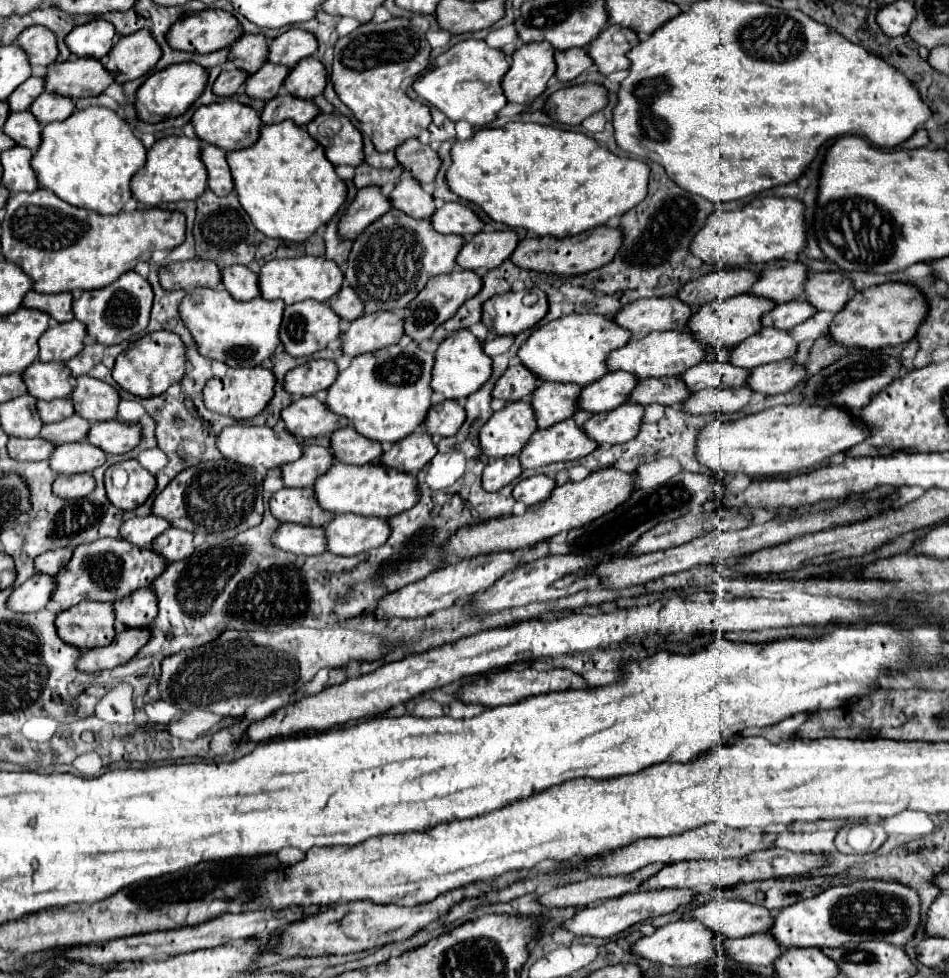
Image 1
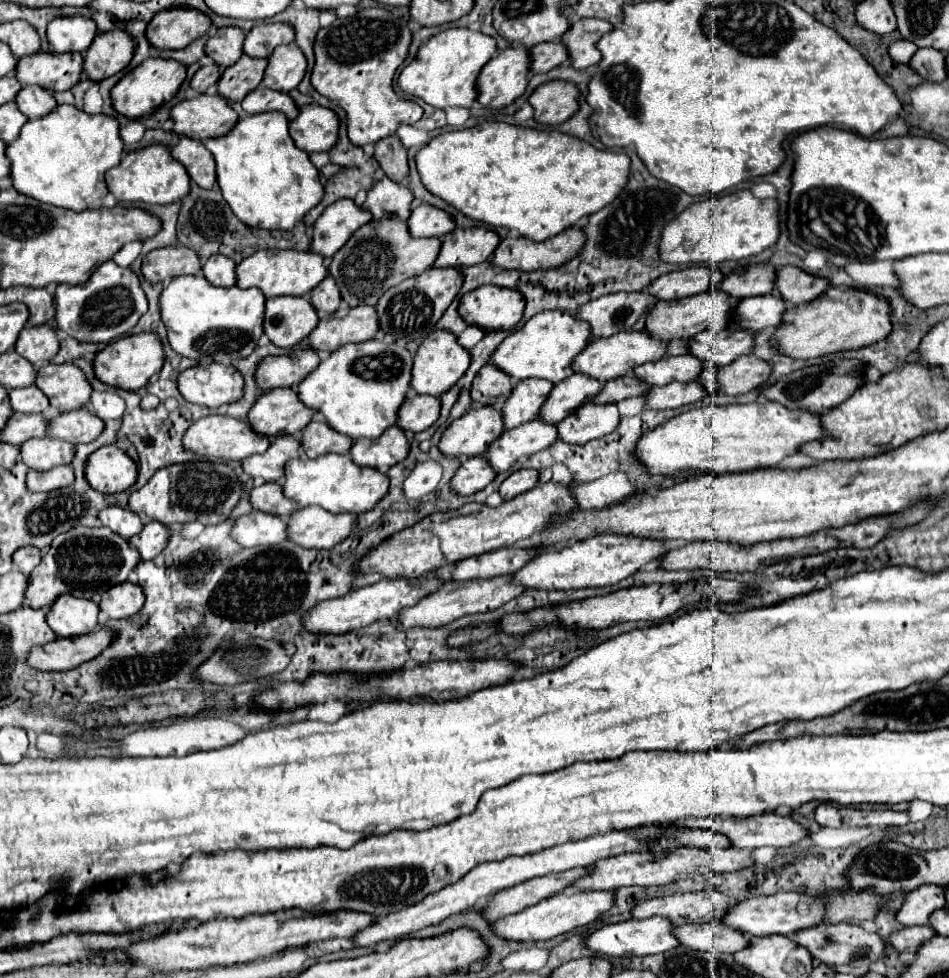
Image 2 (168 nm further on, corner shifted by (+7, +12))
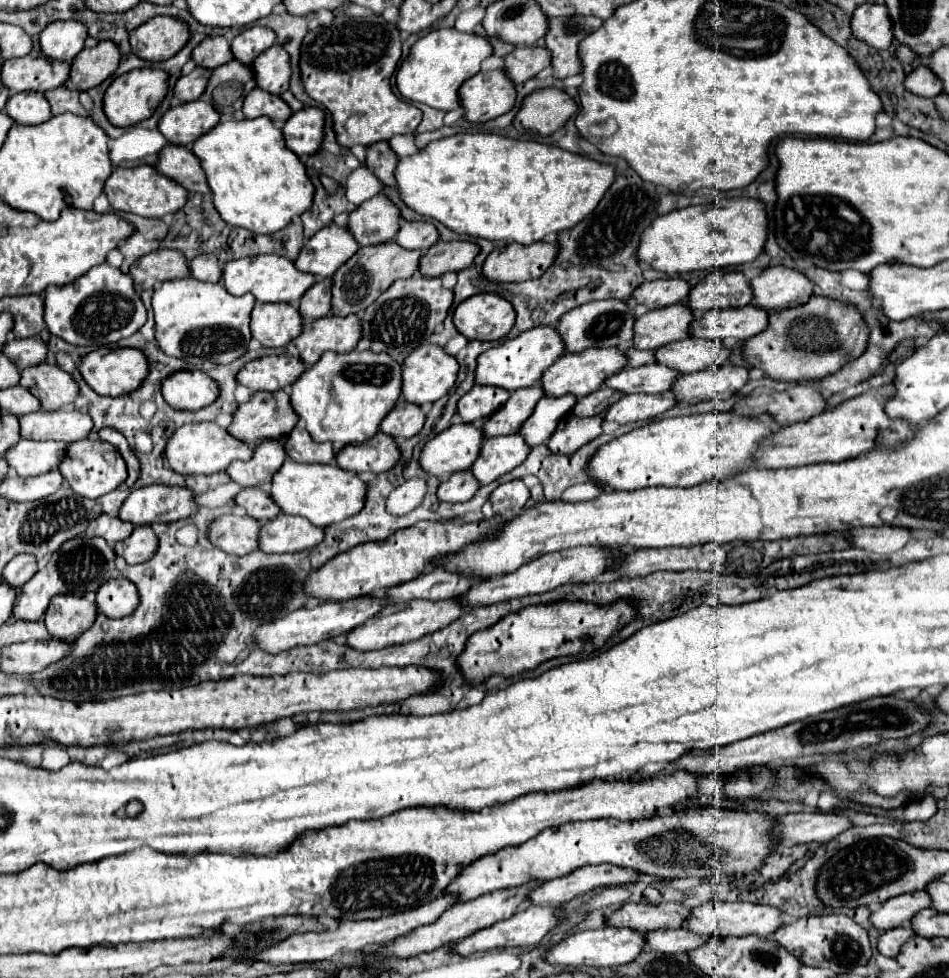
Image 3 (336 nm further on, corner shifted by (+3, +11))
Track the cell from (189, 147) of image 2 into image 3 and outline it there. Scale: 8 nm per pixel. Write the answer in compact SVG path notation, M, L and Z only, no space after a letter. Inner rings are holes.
M165 145L159 151L159 159L155 163L155 169L161 175L165 175L171 181L185 187L187 191L209 193L207 181L203 177L203 169L199 169L199 159L191 151L187 151L185 147Z

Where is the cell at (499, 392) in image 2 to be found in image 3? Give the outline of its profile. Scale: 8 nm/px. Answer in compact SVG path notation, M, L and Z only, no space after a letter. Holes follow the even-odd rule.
M475 385L457 403L457 415L461 417L463 423L477 423L481 419L487 419L491 413L495 413L507 399L509 399L509 393L505 389Z

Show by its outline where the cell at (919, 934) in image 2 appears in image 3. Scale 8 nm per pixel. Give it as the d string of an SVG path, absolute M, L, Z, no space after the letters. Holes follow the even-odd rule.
M901 925L901 927L895 927L895 929L889 929L889 931L883 931L879 941L877 941L877 951L885 957L895 957L901 949L901 945L911 937L911 929L907 925Z

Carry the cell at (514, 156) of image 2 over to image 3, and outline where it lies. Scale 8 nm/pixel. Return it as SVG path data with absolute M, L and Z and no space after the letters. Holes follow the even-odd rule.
M459 133L431 141L425 149L417 151L411 157L401 157L395 169L395 179L399 197L409 209L443 223L455 233L489 241L531 245L549 233L571 229L583 217L587 217L615 179L615 169L589 157L537 141L515 141L493 133Z

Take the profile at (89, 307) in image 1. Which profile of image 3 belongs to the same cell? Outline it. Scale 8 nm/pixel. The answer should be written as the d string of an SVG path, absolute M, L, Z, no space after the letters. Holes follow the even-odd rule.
M103 263L67 285L49 285L45 291L45 323L51 335L71 345L99 347L131 337L147 319L147 311L131 277Z

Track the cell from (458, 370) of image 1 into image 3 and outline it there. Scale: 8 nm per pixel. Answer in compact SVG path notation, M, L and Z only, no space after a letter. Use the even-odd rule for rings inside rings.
M431 343L421 345L403 361L403 383L401 383L403 391L401 391L401 395L405 401L415 403L415 405L433 403L449 393L449 389L455 385L457 371L459 371L459 365L457 365L455 357L447 355L443 351L443 347L431 345Z

